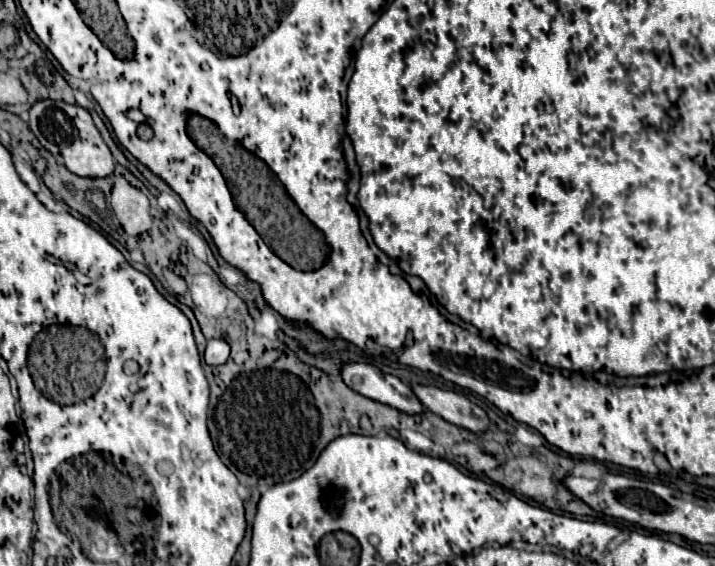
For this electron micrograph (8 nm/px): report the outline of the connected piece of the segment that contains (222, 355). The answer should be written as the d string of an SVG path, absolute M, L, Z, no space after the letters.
M209 340L205 348L205 362L207 364L223 364L229 358L229 346L225 340Z

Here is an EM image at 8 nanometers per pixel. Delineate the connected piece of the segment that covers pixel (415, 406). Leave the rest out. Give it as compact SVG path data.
M345 362L341 366L341 378L351 390L371 400L393 406L407 414L423 412L423 404L415 398L415 394L411 394L411 390L407 390L407 384L403 384L397 376L383 374L373 364Z

